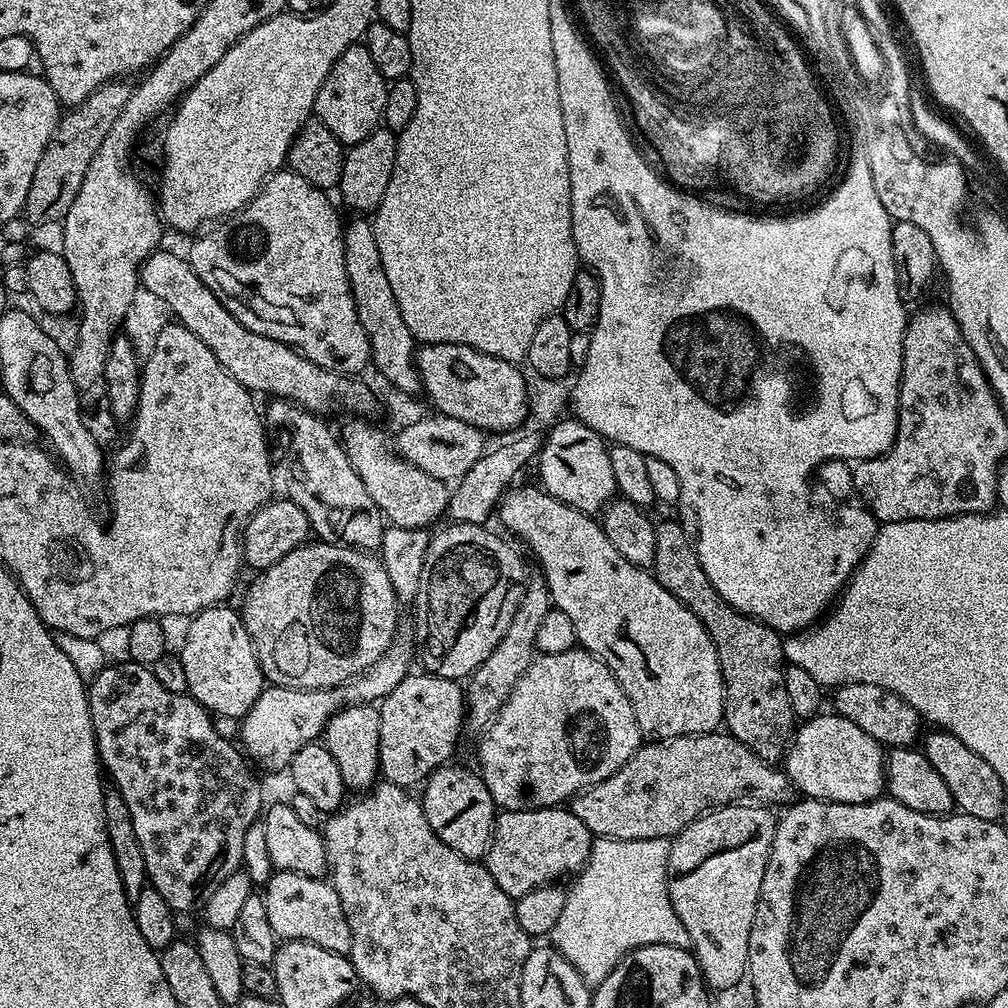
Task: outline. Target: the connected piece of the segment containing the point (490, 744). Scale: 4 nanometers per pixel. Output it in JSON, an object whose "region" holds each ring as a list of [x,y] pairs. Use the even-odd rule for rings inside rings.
{"region":[[[573,647],[568,652],[550,653],[548,655],[537,655],[527,670],[518,678],[512,693],[506,698],[506,702],[500,707],[491,724],[483,729],[484,737],[480,740],[480,768],[478,774],[486,782],[486,790],[490,790],[492,800],[500,810],[519,810],[522,808],[555,808],[571,801],[577,792],[582,792],[586,788],[592,788],[598,782],[610,778],[627,762],[642,743],[640,727],[634,718],[634,710],[630,706],[630,698],[622,690],[622,686],[614,678],[614,674],[606,667],[598,657],[591,652]]]}

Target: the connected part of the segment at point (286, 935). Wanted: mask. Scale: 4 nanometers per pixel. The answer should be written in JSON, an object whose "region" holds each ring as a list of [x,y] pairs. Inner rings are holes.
{"region":[[[276,870],[268,883],[263,885],[262,895],[266,918],[270,918],[270,930],[274,930],[277,941],[305,940],[331,952],[351,953],[350,922],[346,922],[338,890],[334,890],[334,886],[327,879]]]}

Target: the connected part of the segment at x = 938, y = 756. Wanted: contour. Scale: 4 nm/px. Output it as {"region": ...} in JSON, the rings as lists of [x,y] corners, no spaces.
{"region":[[[932,730],[932,733],[925,735],[922,740],[922,751],[924,757],[938,770],[942,782],[946,782],[947,788],[952,795],[952,803],[965,816],[982,818],[983,820],[1001,819],[1004,812],[1004,796],[1006,789],[1002,786],[1002,778],[994,774],[994,766],[986,762],[986,758],[978,758],[962,738],[943,730]]]}

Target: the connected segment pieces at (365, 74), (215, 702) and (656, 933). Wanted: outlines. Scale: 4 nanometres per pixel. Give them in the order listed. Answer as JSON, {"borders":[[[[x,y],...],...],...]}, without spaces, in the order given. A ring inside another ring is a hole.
{"borders":[[[[354,43],[336,59],[330,74],[326,74],[316,95],[315,119],[326,125],[341,144],[357,144],[375,132],[381,123],[387,93],[388,84],[378,66],[374,66],[374,58],[370,58],[367,47]]],[[[228,606],[205,608],[203,612],[196,613],[187,621],[184,645],[178,648],[178,655],[182,666],[185,667],[187,695],[193,696],[209,713],[243,718],[265,689],[266,681],[241,613],[237,609],[235,612],[232,608],[224,607]]],[[[597,836],[593,839],[588,862],[571,881],[573,884],[566,898],[566,906],[562,906],[562,915],[558,917],[558,922],[554,922],[554,930],[550,933],[551,947],[560,952],[566,962],[576,967],[578,974],[582,974],[582,978],[590,986],[602,983],[606,974],[610,974],[610,970],[618,966],[621,958],[635,948],[651,944],[689,947],[686,926],[678,922],[678,914],[674,914],[668,893],[669,847],[669,841],[665,838],[615,840]]]]}

